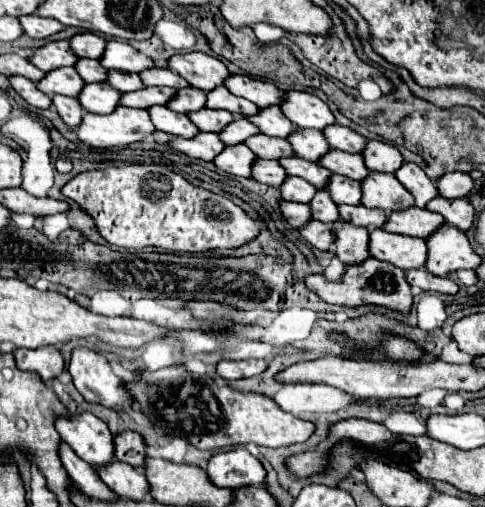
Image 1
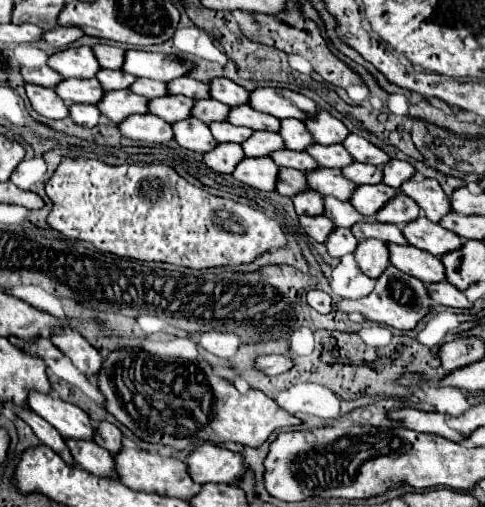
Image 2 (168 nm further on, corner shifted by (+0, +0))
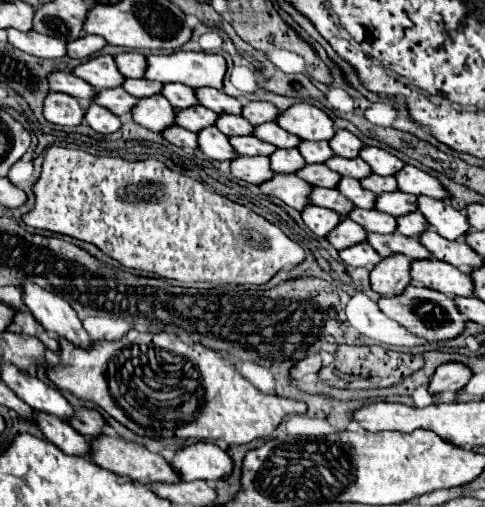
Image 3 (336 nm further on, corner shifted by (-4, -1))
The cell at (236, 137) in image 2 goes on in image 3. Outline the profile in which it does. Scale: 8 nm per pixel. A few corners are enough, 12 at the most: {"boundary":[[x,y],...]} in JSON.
{"boundary":[[232,136],[232,148],[242,156],[270,156],[272,146],[254,136]]}

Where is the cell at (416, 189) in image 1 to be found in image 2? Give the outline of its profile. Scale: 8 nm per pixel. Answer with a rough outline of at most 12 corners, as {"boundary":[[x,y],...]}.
{"boundary":[[414,175],[400,187],[424,215],[440,223],[452,211],[436,179]]}

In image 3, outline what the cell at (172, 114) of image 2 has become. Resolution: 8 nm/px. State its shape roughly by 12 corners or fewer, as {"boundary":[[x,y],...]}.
{"boundary":[[200,104],[176,110],[176,124],[190,132],[216,122]]}

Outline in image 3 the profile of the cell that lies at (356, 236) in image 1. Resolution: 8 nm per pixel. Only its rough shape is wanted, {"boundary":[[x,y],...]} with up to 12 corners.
{"boundary":[[390,254],[370,272],[370,286],[382,296],[410,284],[408,256]]}

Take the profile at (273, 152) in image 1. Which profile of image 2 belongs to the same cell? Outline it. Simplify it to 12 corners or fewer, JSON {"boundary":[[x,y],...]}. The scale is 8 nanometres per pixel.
{"boundary":[[288,149],[272,153],[280,167],[290,169],[318,169],[316,161],[304,151]]}

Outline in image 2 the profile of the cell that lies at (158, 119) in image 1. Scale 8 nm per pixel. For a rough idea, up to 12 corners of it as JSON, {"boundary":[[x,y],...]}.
{"boundary":[[196,117],[172,125],[184,149],[208,153],[218,145]]}

